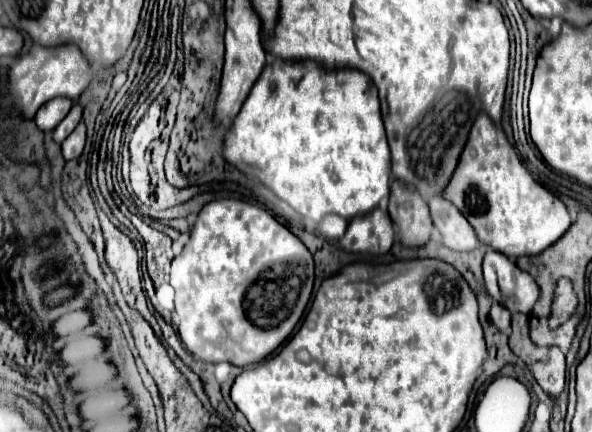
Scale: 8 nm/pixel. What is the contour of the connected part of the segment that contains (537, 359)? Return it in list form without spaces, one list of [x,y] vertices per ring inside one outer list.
[[[512,316],[512,334],[510,334],[512,352],[524,360],[536,382],[550,396],[560,396],[566,384],[566,358],[560,348],[540,348],[528,336],[528,316]]]

